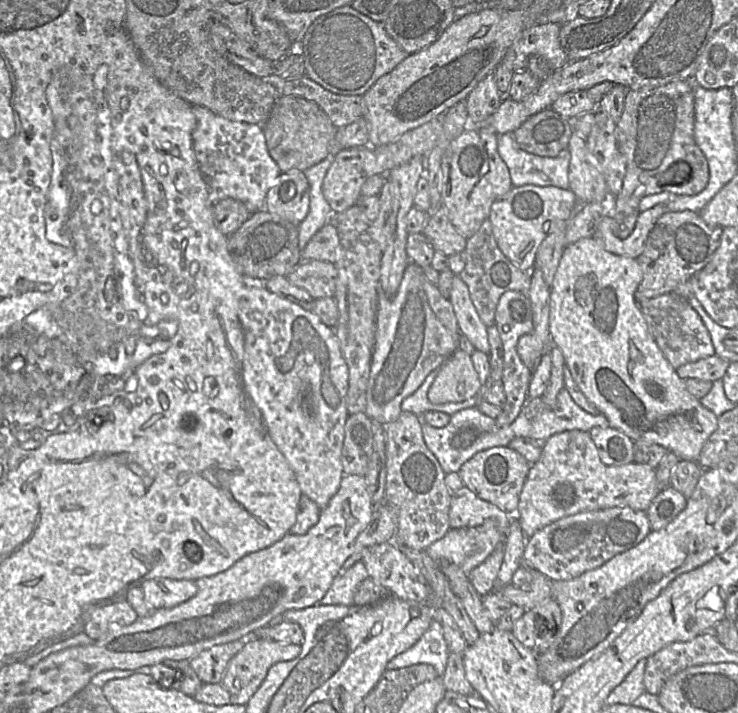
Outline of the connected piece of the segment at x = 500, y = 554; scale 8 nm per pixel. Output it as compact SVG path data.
M502 542L484 562L475 567L468 575L480 597L495 591L496 579L504 558L504 552L505 545Z

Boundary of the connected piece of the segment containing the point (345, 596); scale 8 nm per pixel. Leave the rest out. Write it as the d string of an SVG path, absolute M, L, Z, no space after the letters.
M363 561L356 562L349 569L340 572L319 604L354 605L354 594L358 586L368 577Z

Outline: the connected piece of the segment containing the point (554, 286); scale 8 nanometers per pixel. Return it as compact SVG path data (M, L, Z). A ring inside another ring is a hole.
M593 238L580 239L575 243L566 245L550 286L549 328L551 343L554 347L559 348L563 354L565 365L569 368L575 383L585 398L607 418L609 427L621 431L632 441L660 445L676 454L680 460L697 463L705 442L717 428L718 416L704 407L700 399L697 399L688 392L685 386L685 380L677 375L676 370L667 361L655 343L648 330L640 306L635 300L635 292L641 279L642 270L636 259L610 253L602 248Z

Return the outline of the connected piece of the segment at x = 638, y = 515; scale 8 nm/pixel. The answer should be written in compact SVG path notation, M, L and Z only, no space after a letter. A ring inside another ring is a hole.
M614 507L602 510L581 512L561 518L527 538L523 561L551 581L567 581L584 572L596 569L611 558L638 545L649 533L650 524L645 511L628 507Z

